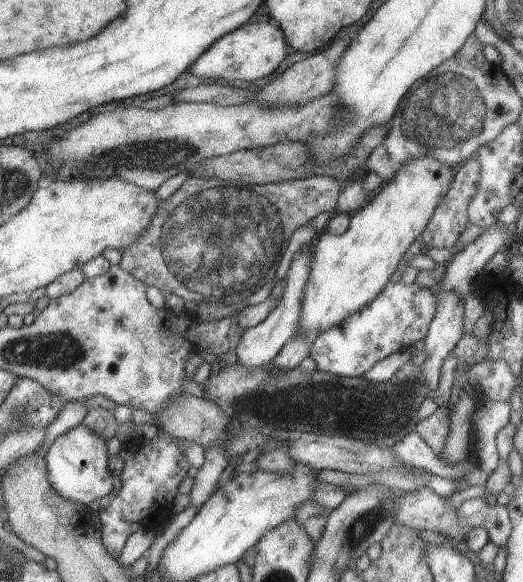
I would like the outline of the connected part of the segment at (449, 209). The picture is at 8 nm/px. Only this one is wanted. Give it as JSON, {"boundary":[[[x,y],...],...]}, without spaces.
{"boundary":[[[474,157],[464,161],[460,166],[456,166],[453,172],[453,179],[450,182],[446,195],[443,195],[438,202],[437,208],[430,216],[424,231],[421,233],[422,241],[428,248],[449,248],[456,244],[460,232],[466,228],[469,221],[466,217],[466,208],[470,203],[471,196],[475,194],[475,183],[478,179],[478,164]]]}

